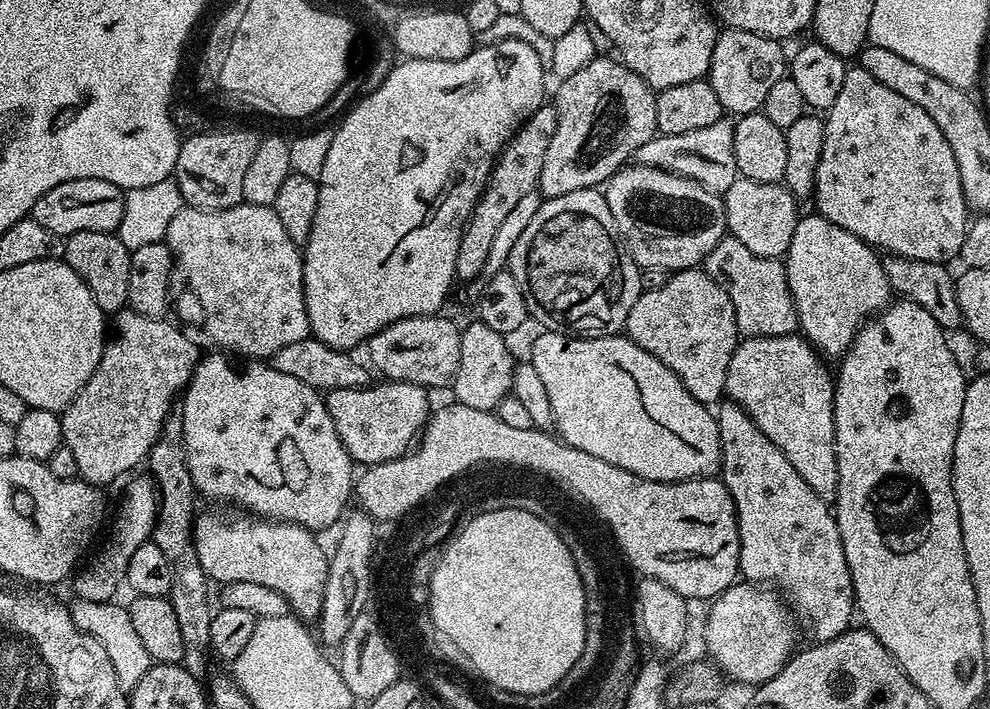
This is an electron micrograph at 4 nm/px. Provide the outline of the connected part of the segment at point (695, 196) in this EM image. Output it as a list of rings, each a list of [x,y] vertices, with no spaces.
[[[635,164],[613,173],[603,189],[610,214],[614,214],[620,238],[633,262],[644,270],[697,267],[728,232],[723,195],[719,191],[711,192],[706,185],[688,176]]]

